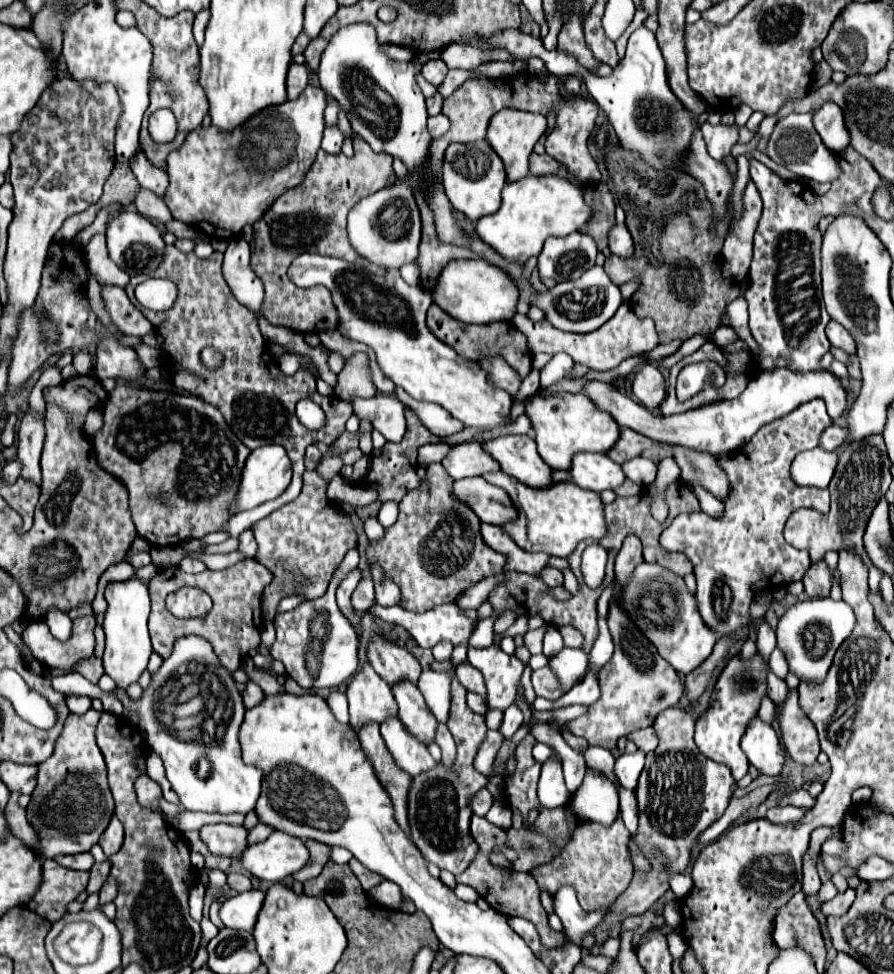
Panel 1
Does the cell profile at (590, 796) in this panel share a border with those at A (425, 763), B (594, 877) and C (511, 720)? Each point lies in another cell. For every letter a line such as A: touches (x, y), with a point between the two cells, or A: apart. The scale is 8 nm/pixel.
A: apart
B: touches (600, 822)
C: apart

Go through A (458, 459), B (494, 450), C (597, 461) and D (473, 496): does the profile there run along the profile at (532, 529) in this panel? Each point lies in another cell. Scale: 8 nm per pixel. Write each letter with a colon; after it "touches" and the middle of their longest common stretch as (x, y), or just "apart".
A: touches (491, 471)
B: touches (523, 482)
C: touches (584, 488)
D: touches (507, 496)

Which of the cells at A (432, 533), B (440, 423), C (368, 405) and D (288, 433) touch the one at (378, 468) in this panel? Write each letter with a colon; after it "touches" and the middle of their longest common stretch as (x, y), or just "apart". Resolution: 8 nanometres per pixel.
A: touches (410, 490)
B: touches (421, 422)
C: touches (405, 428)
D: apart

